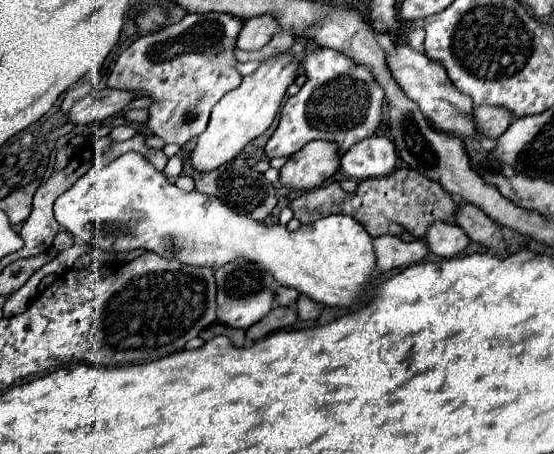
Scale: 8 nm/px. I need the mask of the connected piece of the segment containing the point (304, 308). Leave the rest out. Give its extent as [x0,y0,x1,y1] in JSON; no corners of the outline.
[296,296,322,320]

